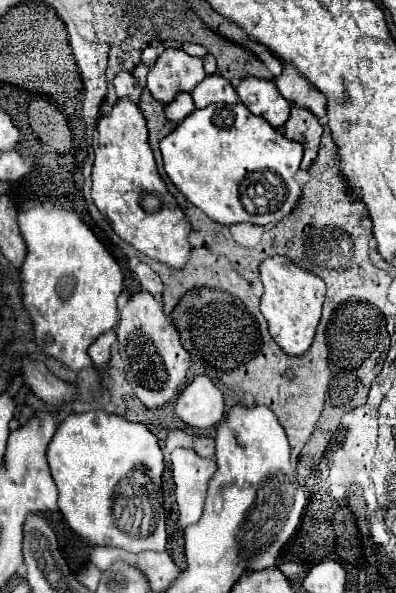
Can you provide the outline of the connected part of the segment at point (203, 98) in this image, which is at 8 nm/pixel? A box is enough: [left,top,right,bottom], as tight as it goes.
[190,73,238,109]

